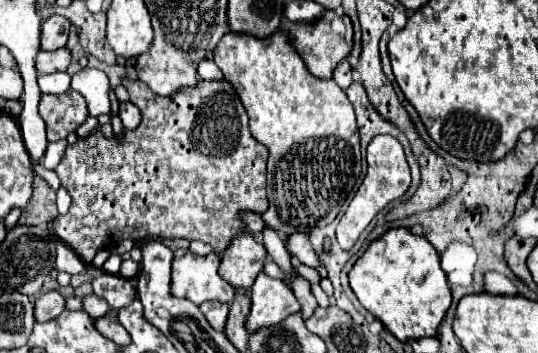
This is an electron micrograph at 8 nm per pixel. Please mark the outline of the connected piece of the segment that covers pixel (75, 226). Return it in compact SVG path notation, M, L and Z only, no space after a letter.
M124 77L122 85L128 89L130 101L142 109L142 123L136 129L124 129L124 137L120 139L106 139L100 129L94 129L88 137L66 147L66 155L56 167L56 173L72 195L72 205L66 215L58 215L52 221L56 237L78 253L84 263L92 263L100 249L110 249L122 233L130 233L132 241L142 241L146 237L204 241L212 245L216 253L222 253L228 241L246 229L240 217L242 213L252 211L262 215L268 209L268 149L250 135L248 115L234 85L228 79L198 79L194 87L182 87L168 97L154 95L154 91L138 79L130 81Z

